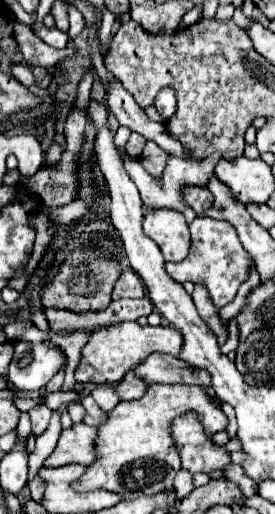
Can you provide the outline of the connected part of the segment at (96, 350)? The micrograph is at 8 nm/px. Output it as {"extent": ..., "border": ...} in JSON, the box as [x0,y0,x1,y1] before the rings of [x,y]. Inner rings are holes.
{"extent":[75,321,183,385],"border":[[[131,321],[115,323],[107,327],[95,327],[87,345],[81,349],[81,361],[75,369],[75,377],[79,383],[113,385],[121,381],[123,375],[127,375],[133,365],[141,363],[147,355],[155,351],[179,357],[181,345],[183,345],[183,335],[173,327],[151,327],[151,325],[141,327],[139,323],[131,323]]]}

